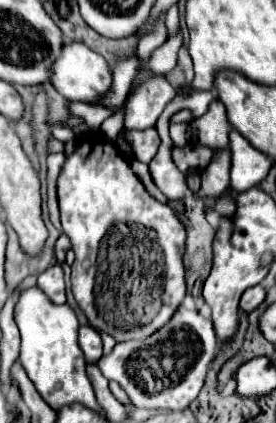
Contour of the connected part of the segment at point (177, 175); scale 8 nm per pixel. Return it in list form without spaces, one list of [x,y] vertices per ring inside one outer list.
[[[159,119],[157,133],[161,137],[161,147],[159,147],[159,153],[153,157],[153,161],[149,163],[151,179],[167,199],[183,199],[189,188],[185,175],[175,167],[171,159],[173,143],[169,139],[169,121]]]

